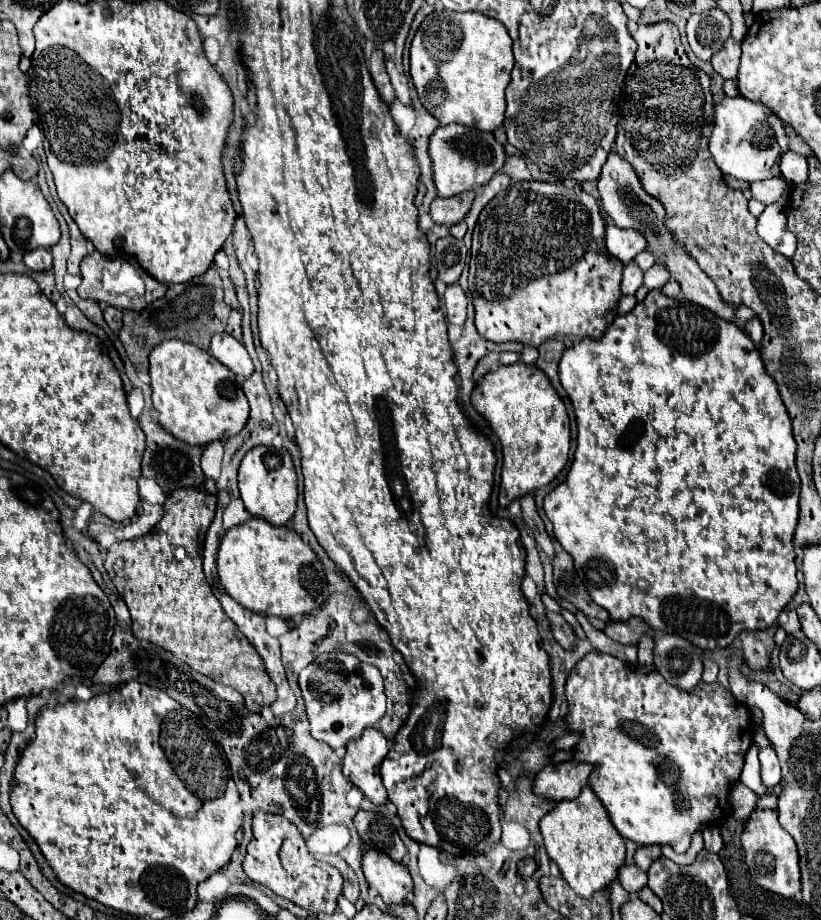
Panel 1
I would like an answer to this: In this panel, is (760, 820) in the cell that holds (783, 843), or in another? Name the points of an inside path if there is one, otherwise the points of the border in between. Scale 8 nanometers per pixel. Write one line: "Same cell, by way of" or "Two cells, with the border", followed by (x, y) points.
Same cell, by way of (772, 831)

